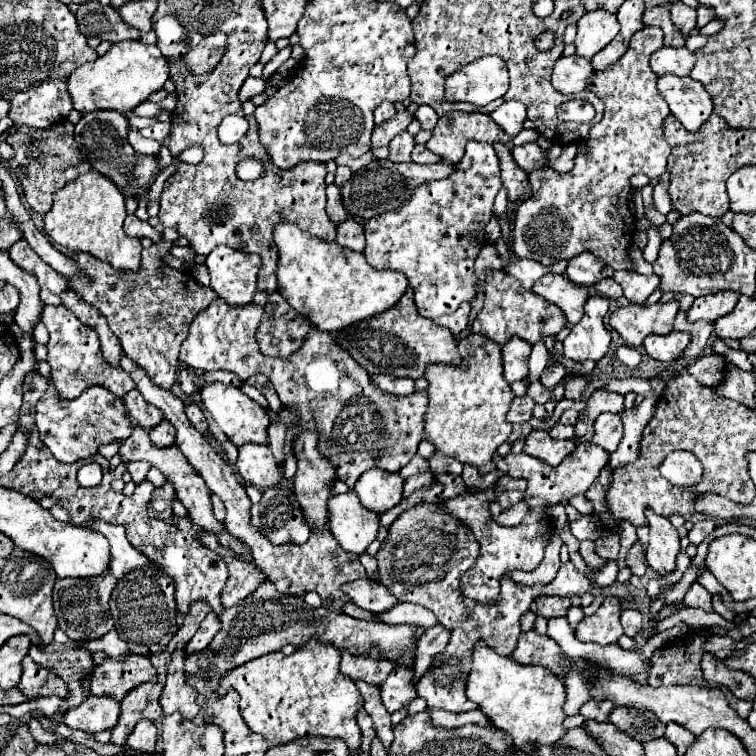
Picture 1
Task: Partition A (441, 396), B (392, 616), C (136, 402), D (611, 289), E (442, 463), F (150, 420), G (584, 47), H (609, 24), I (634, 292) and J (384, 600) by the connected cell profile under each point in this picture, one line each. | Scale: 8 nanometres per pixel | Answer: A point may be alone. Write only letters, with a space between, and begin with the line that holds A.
A
B
C F
D
E
G H
I
J

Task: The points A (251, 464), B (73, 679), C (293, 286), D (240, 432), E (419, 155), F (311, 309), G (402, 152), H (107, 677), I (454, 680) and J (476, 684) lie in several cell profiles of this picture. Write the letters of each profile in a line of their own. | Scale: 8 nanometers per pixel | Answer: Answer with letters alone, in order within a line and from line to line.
A
B
C F
D
E
G
H
I
J

